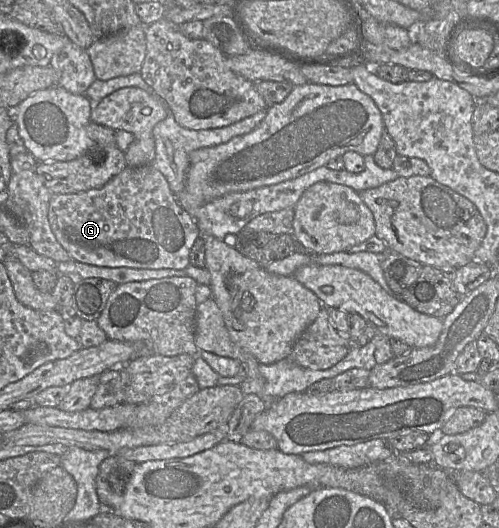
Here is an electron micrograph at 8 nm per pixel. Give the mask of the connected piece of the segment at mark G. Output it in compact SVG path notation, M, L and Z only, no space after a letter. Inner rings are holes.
M152 164L142 167L126 167L122 172L114 176L101 188L91 189L86 192L74 194L53 195L49 203L48 220L57 241L68 252L71 259L77 262L99 267L128 267L135 269L168 268L183 270L190 265L190 252L195 241L197 240L197 238L203 235L195 218L181 207L176 195L171 191L168 181L166 180L164 175Z

